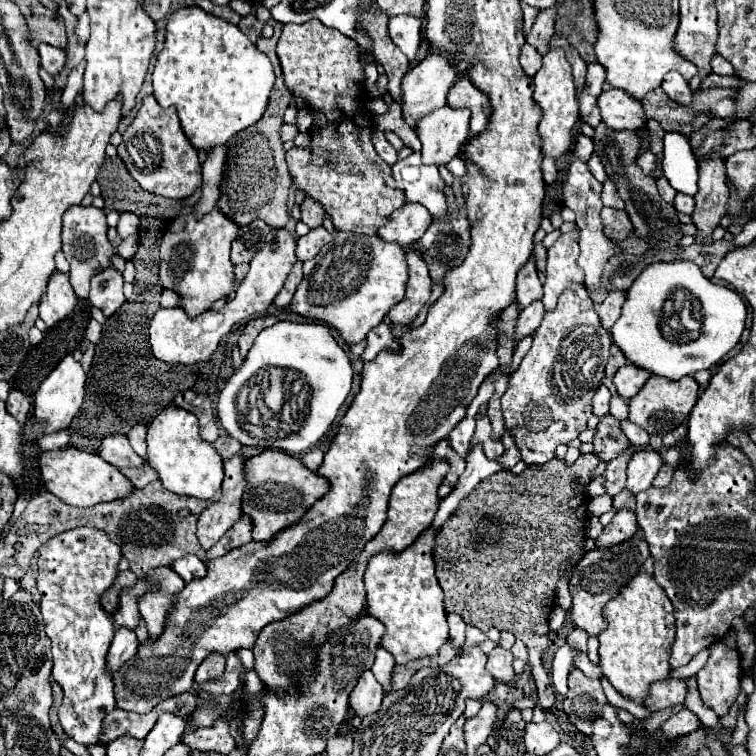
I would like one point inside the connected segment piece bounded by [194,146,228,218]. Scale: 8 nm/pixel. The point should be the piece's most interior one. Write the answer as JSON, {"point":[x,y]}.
{"point":[212,169]}

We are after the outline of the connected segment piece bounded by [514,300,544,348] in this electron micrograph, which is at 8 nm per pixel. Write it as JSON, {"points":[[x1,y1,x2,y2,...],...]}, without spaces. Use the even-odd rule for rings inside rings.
{"points":[[532,302,532,306,524,308,522,314,518,316,518,322,516,322,516,334,514,334,514,348,518,346,518,342,530,334,534,334,540,326,540,320,544,316,544,306,542,302]]}

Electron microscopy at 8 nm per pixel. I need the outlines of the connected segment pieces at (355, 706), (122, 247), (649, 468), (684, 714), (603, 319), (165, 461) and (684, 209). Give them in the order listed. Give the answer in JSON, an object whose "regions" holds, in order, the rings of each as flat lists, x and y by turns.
{"regions":[[[364,672,350,694,350,708,356,716,364,718,380,710,382,704,382,686,372,672]],[[135,235,125,239,118,247,118,254,125,260,131,260,138,249,138,240,135,240]],[[650,448,638,450,628,462,626,490,630,490,632,494,648,490,658,470,660,470,660,452,654,452]],[[682,708,678,714,670,716,662,726,660,726,660,732,670,738,670,740,676,740,680,736,686,736,690,732,694,732,698,728,698,716,688,710,688,708]],[[616,290,616,292,610,292,608,298,600,306,596,306,596,314,600,318,600,324,606,330,610,330,612,324,618,320,620,310,622,310,622,304,624,304,624,294]],[[180,408,162,410,148,426,148,464,158,472,160,482,174,494,186,494,194,498,214,498,224,480,224,466,212,444,204,442,198,434,198,418,192,412]],[[676,194,676,200,674,200,674,208,682,214,692,214,694,210,694,198,692,196,686,196,686,194]]]}

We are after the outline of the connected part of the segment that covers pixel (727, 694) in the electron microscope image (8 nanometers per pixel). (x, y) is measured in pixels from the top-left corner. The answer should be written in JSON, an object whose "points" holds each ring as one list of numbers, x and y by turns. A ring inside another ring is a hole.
{"points":[[724,642,712,644,708,662,696,674,704,706,712,708,718,716,726,716,740,692,740,674,740,654,724,646]]}

